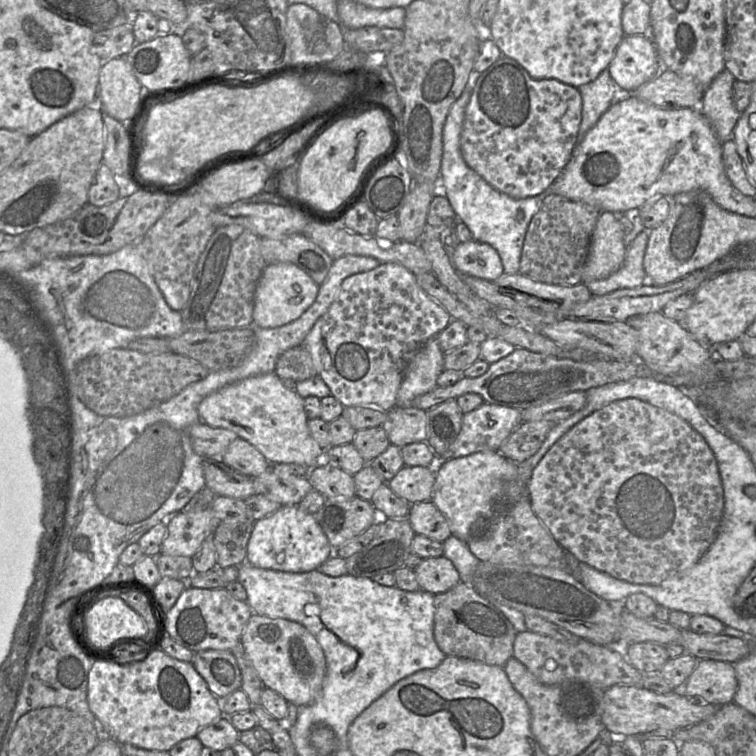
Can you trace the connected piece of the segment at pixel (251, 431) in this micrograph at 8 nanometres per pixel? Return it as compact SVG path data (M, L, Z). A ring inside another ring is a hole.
M275 372L252 376L206 396L198 405L202 422L231 430L255 446L268 462L294 463L313 468L324 459L325 450L311 436L304 399L284 386Z

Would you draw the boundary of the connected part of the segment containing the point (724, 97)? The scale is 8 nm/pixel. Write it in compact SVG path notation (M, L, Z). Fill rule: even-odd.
M725 68L705 88L698 106L722 142L732 139L733 130L741 114L735 108L732 100L734 81L734 76Z

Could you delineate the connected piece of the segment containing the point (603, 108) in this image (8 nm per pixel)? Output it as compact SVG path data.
M608 69L602 71L595 80L578 89L582 96L582 120L578 131L579 143L620 97L620 91Z

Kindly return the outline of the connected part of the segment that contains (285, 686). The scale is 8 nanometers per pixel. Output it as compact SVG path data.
M252 614L240 642L264 688L302 707L319 696L326 675L326 659L316 638L301 624Z

